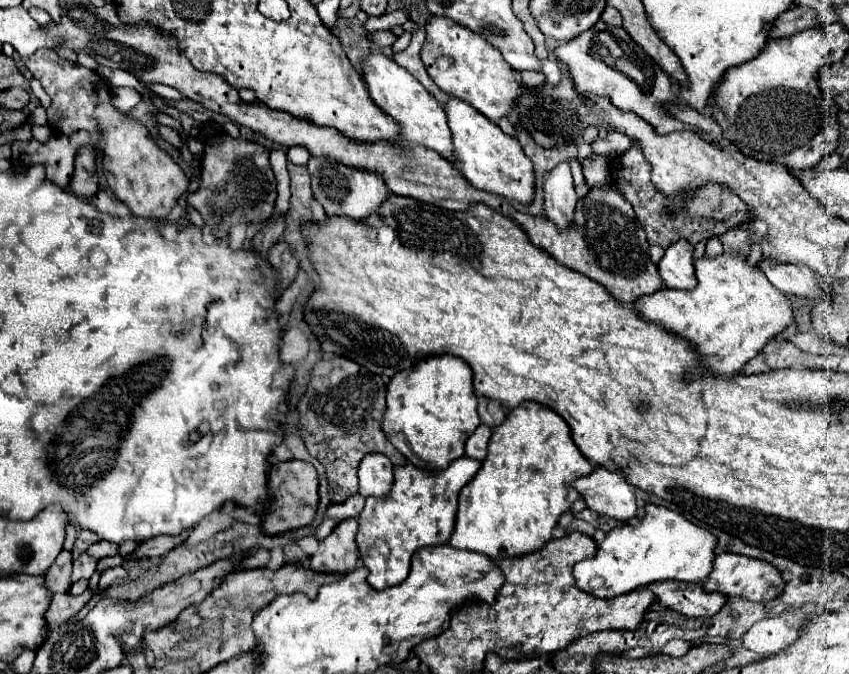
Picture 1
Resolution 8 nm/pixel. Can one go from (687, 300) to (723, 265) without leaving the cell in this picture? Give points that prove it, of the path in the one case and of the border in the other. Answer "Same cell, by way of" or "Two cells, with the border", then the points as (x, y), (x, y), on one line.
Same cell, by way of (698, 316), (717, 304), (725, 289), (732, 278), (730, 270), (725, 265)

